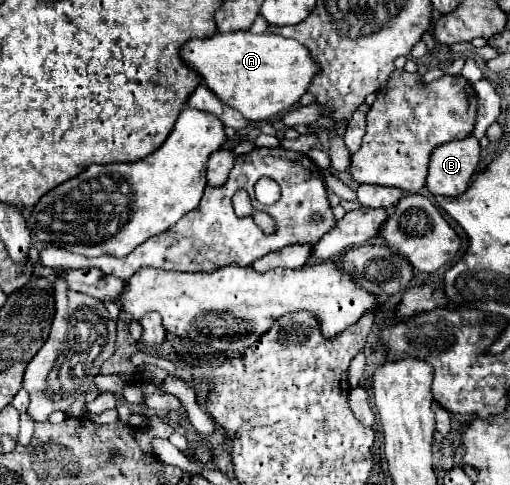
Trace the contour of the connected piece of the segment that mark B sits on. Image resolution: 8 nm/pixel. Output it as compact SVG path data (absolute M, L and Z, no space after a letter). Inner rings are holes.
M474 135L438 145L430 155L426 187L432 195L460 195L470 185L478 161L480 143Z

